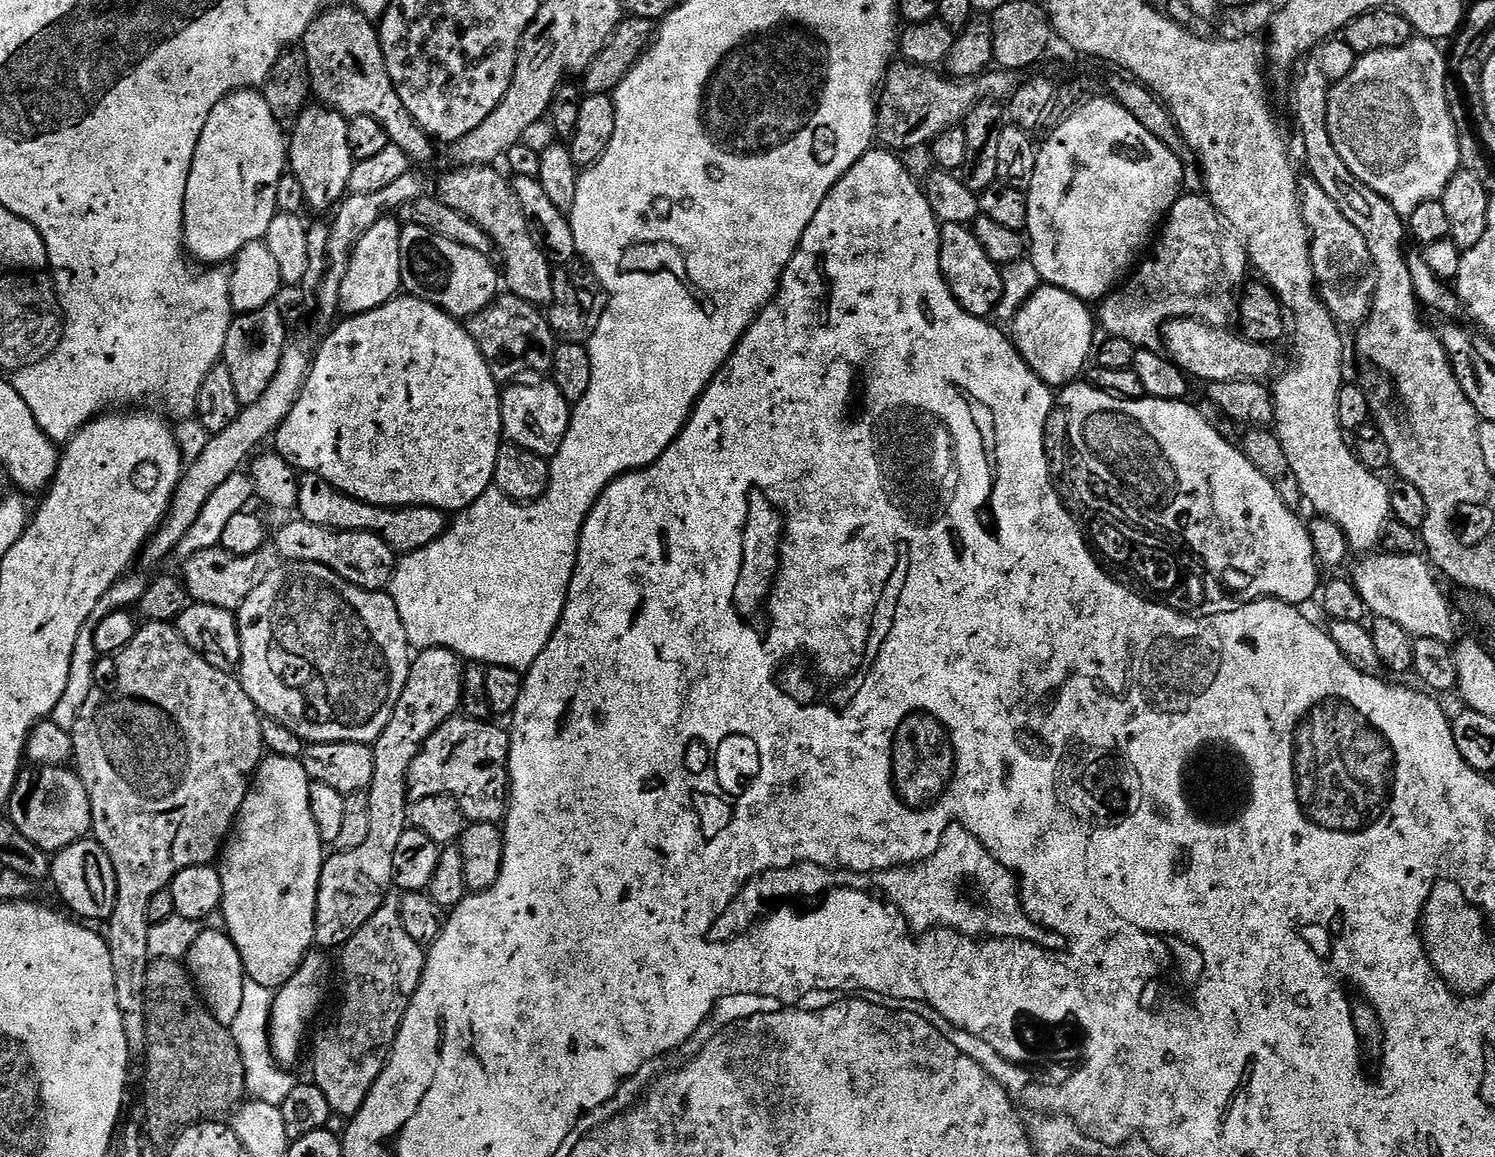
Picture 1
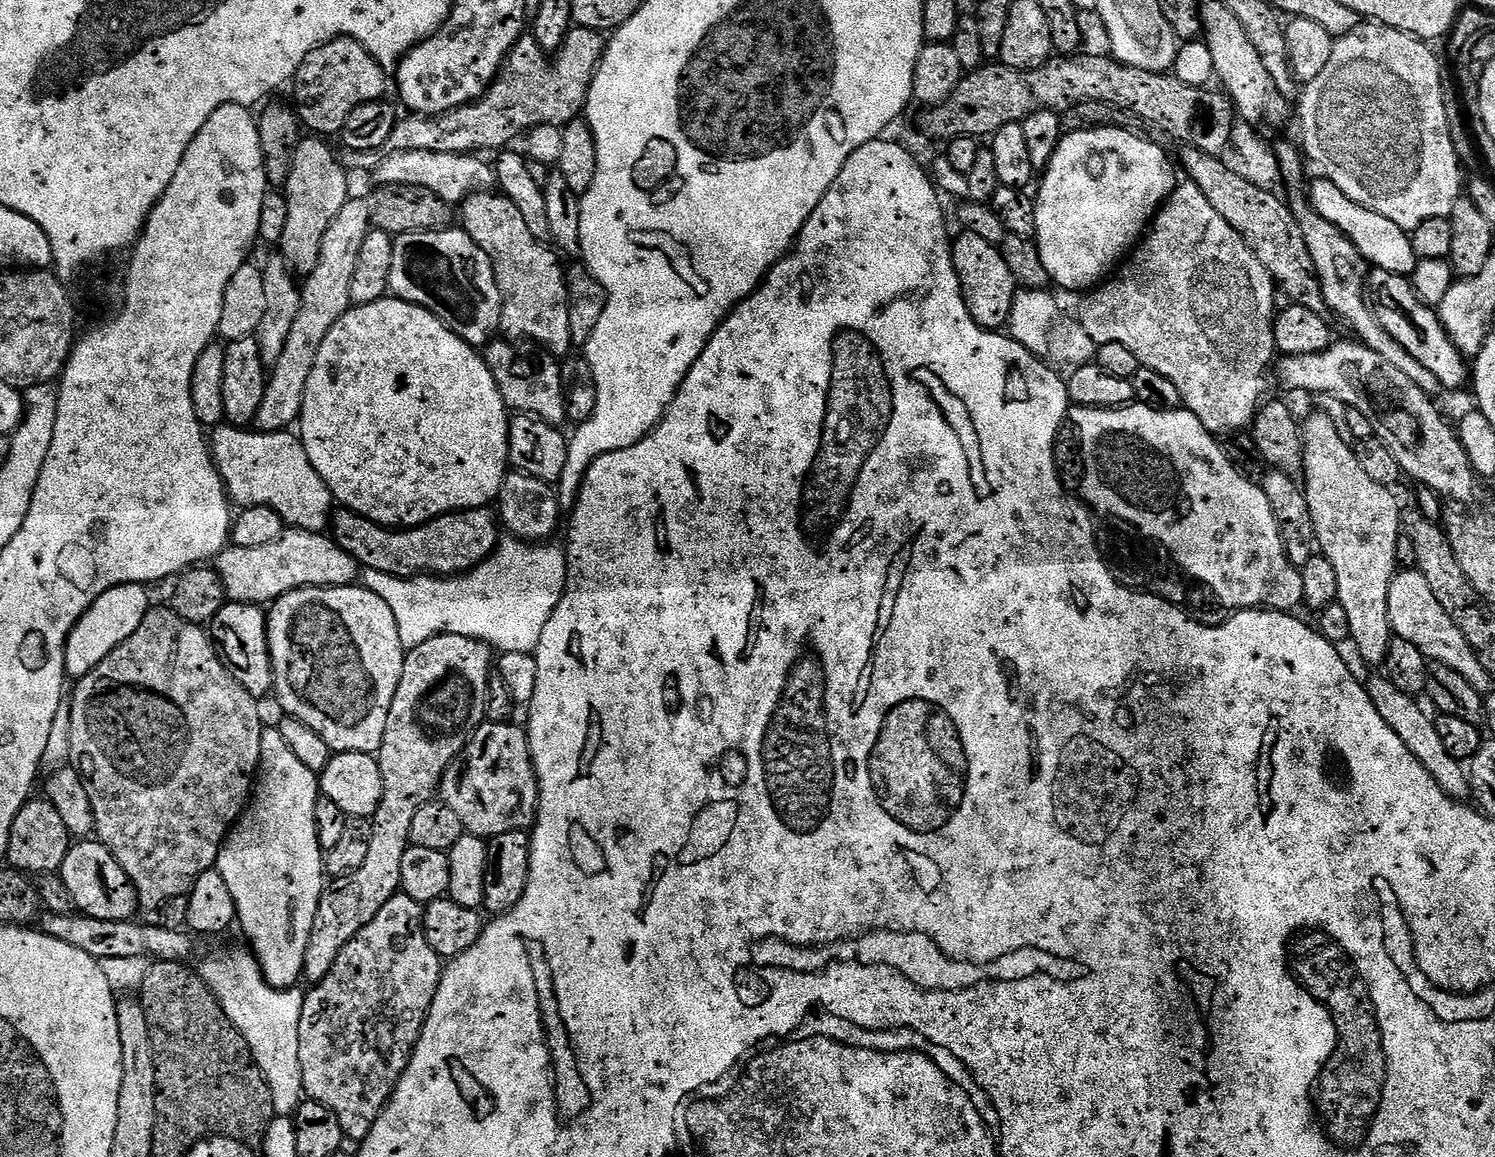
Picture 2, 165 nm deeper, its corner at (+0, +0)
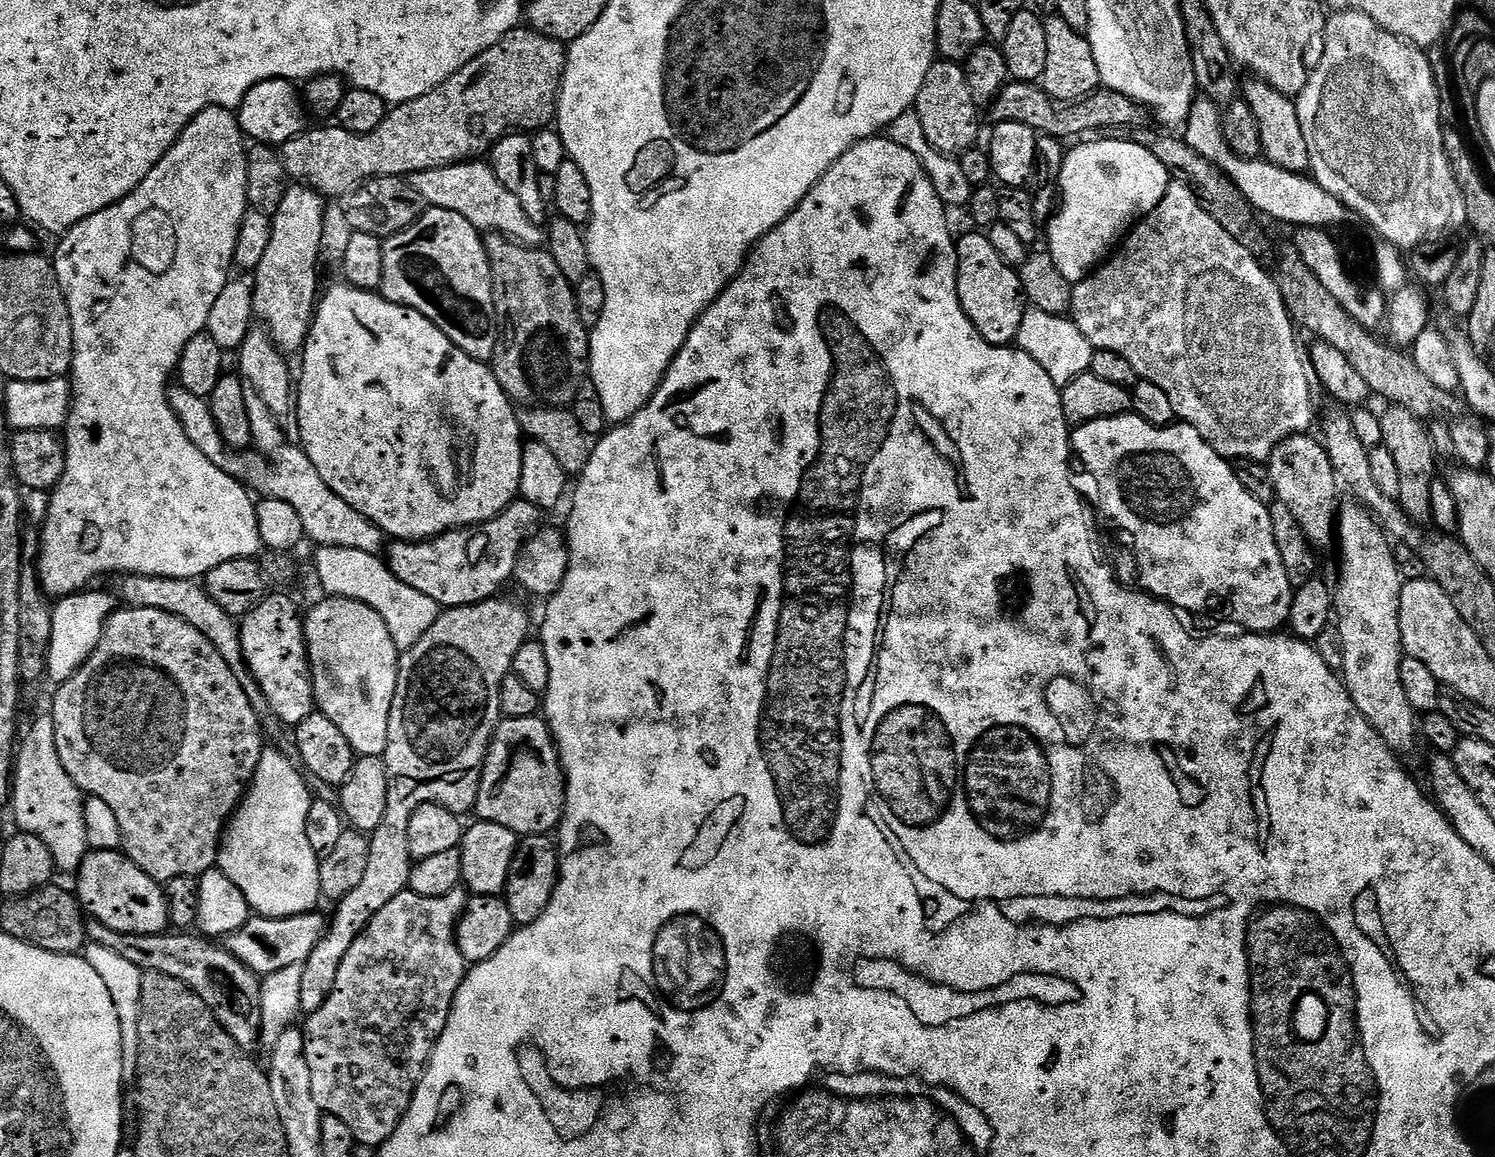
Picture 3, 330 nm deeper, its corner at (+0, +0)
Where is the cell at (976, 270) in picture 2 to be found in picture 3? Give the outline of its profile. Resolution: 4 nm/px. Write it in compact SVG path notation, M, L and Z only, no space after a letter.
M971 231L956 240L956 289L960 305L966 318L970 318L974 330L978 330L983 340L1001 346L1011 345L1022 326L1022 318L1026 311L1020 273L1006 262L1002 262L1002 258L998 258L998 250L990 246L983 231Z

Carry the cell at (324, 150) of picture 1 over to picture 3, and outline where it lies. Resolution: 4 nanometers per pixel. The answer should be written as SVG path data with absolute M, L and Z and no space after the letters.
M297 183L289 187L282 198L282 206L271 213L270 242L251 281L255 319L264 323L261 324L263 331L270 334L277 348L285 354L299 353L303 349L316 314L321 291L316 267L320 264L320 247L324 244L324 204L325 197L312 188Z

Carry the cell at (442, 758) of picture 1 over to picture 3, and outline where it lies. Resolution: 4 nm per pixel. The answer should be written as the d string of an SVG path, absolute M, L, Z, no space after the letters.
M539 715L513 720L501 719L492 735L484 766L480 769L480 790L474 812L481 820L506 826L506 830L510 830L517 838L546 836L555 833L560 827L560 820L564 817L567 785L560 752L556 749L556 739L548 729L547 720Z

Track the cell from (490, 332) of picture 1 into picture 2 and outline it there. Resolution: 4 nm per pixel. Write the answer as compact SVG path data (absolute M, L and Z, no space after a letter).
M496 338L483 349L482 355L494 374L505 406L513 413L537 416L539 420L557 426L563 425L568 420L562 394L561 361L547 348L531 342Z

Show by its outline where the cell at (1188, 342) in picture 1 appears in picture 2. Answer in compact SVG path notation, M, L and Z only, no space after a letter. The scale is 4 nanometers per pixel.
M1337 339L1318 354L1281 355L1274 368L1275 375L1280 375L1281 382L1292 392L1321 392L1324 396L1333 396L1334 399L1341 400L1341 405L1362 410L1362 414L1370 418L1370 426L1374 426L1376 431L1375 436L1386 442L1394 458L1398 458L1398 466L1407 479L1409 476L1410 479L1417 480L1417 485L1432 488L1449 501L1470 499L1476 492L1477 474L1470 466L1470 458L1466 458L1466 450L1462 450L1457 429L1453 425L1451 428L1444 421L1443 414L1436 409L1437 401L1418 386L1414 386L1414 382L1410 382L1410 378L1406 378L1402 370L1390 366L1386 358L1374 354L1374 350L1355 339L1349 339Z

